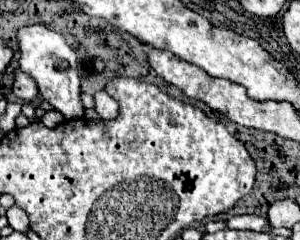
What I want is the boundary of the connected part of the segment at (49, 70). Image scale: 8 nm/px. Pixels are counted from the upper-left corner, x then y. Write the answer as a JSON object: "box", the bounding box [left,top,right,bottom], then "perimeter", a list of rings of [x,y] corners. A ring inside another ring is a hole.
{"box":[18,24,84,118],"perimeter":[[[30,24],[18,30],[18,52],[20,60],[18,66],[22,72],[30,74],[30,78],[38,84],[38,94],[50,102],[56,110],[60,110],[66,118],[82,118],[84,106],[80,104],[80,78],[76,72],[76,52],[66,44],[62,34],[42,26],[42,24]]]}

